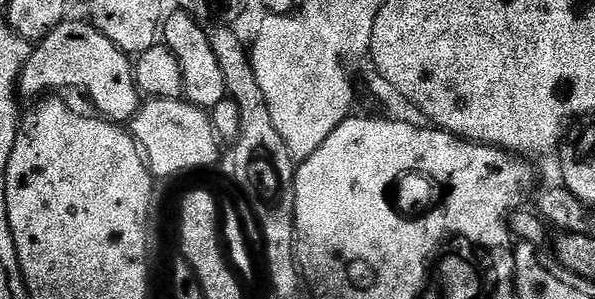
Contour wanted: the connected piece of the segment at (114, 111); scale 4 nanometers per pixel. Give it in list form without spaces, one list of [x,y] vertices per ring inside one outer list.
[[[63,20],[43,41],[37,42],[30,50],[30,57],[22,66],[22,73],[18,77],[18,93],[21,96],[38,99],[43,96],[45,89],[79,89],[90,96],[97,112],[105,120],[115,123],[126,123],[133,118],[140,104],[138,84],[134,81],[134,67],[131,58],[123,53],[107,39],[93,23]]]

